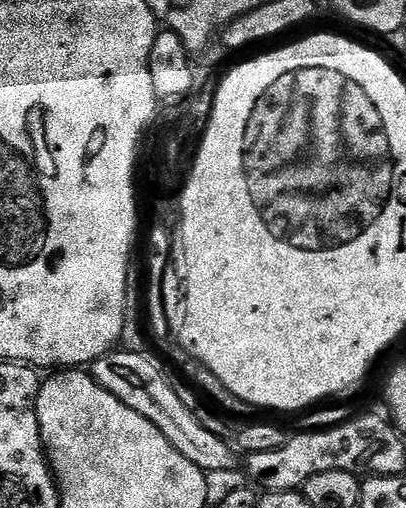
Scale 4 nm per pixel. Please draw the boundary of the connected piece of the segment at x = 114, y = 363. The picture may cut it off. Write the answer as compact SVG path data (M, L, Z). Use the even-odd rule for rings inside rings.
M120 348L92 361L89 372L102 389L109 391L109 395L121 399L125 407L149 419L149 423L153 423L153 427L157 427L157 431L161 431L161 435L169 439L173 451L185 455L185 459L189 459L189 463L193 463L193 467L197 467L202 473L236 468L236 450L231 450L224 438L213 435L213 431L208 431L206 427L201 427L201 423L197 423L193 411L189 411L185 403L181 403L181 395L177 395L175 385L167 378L162 363L149 354L147 351L130 353L128 349Z

